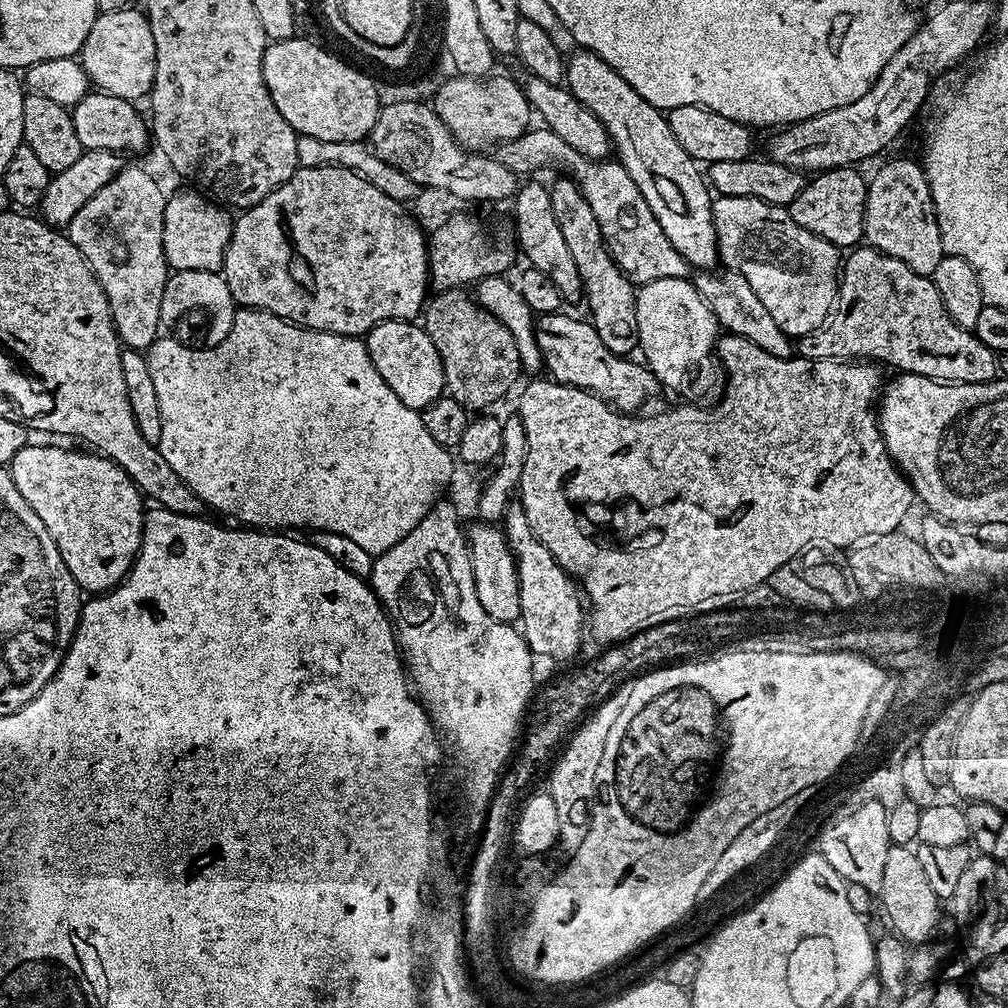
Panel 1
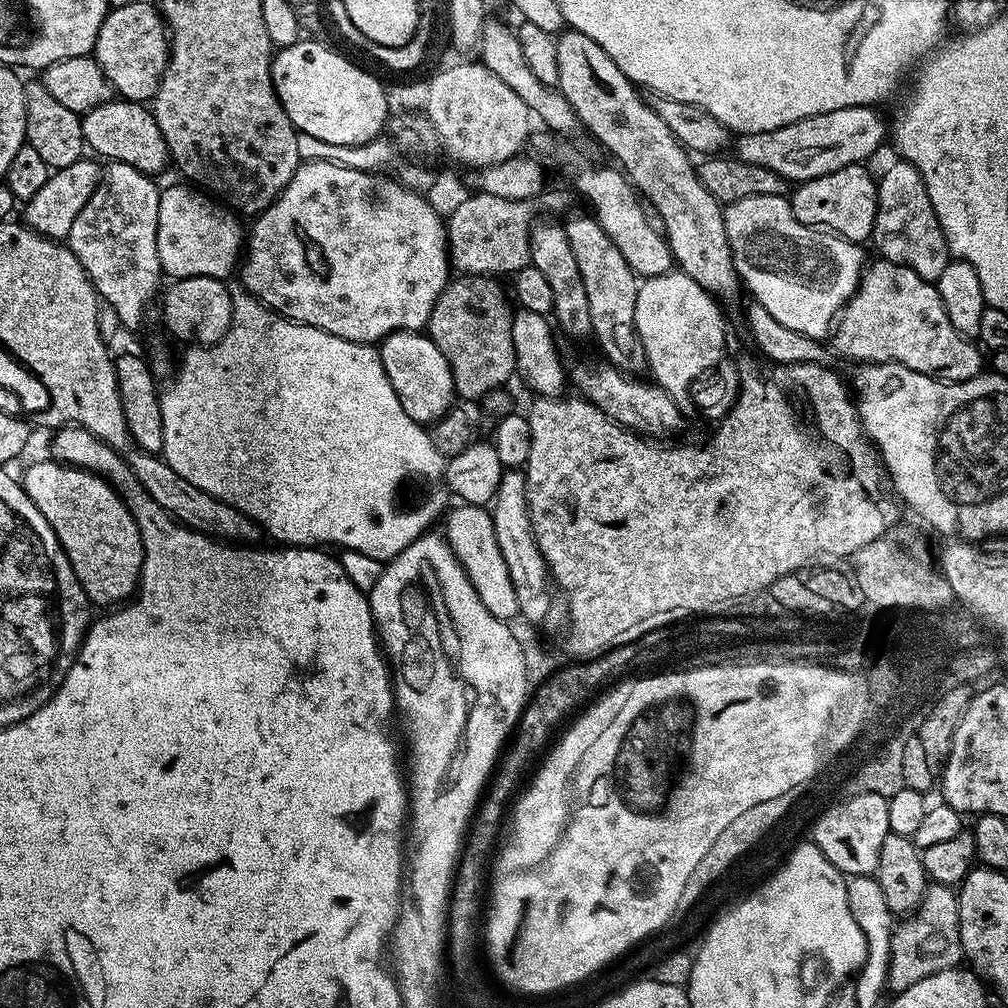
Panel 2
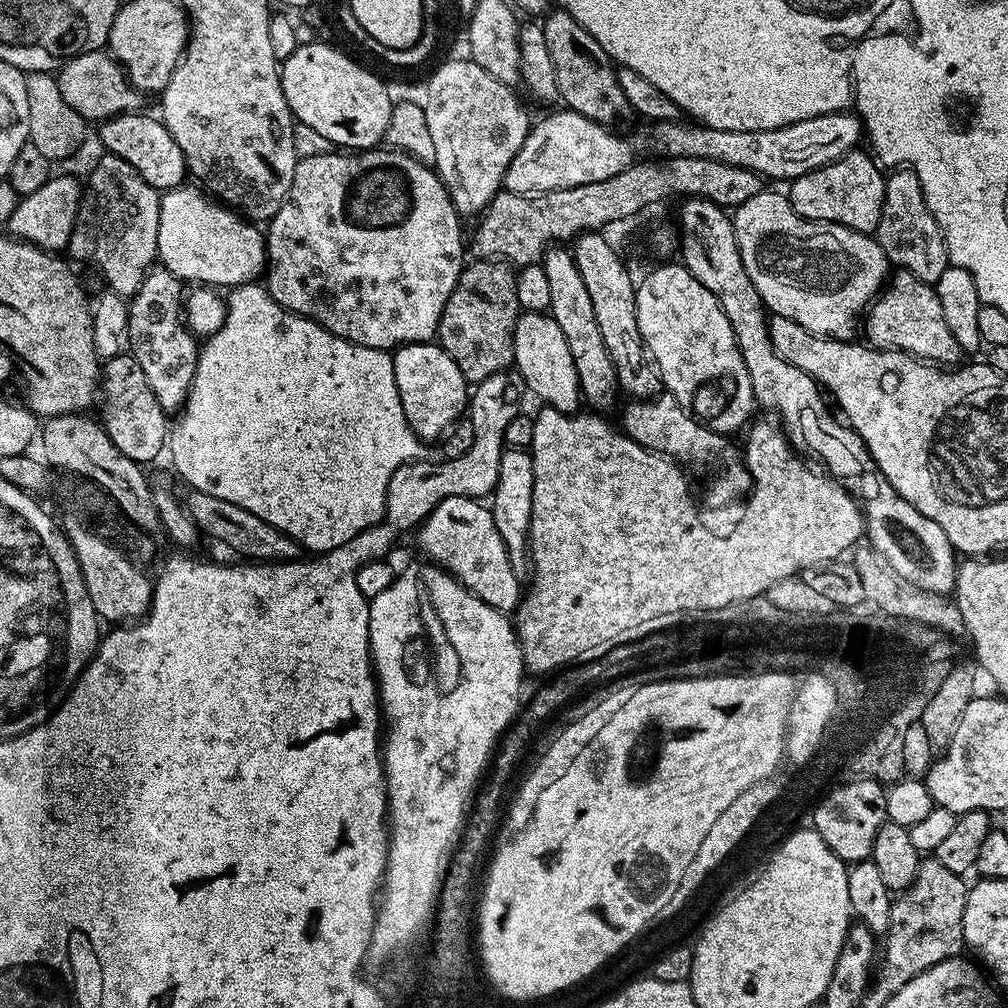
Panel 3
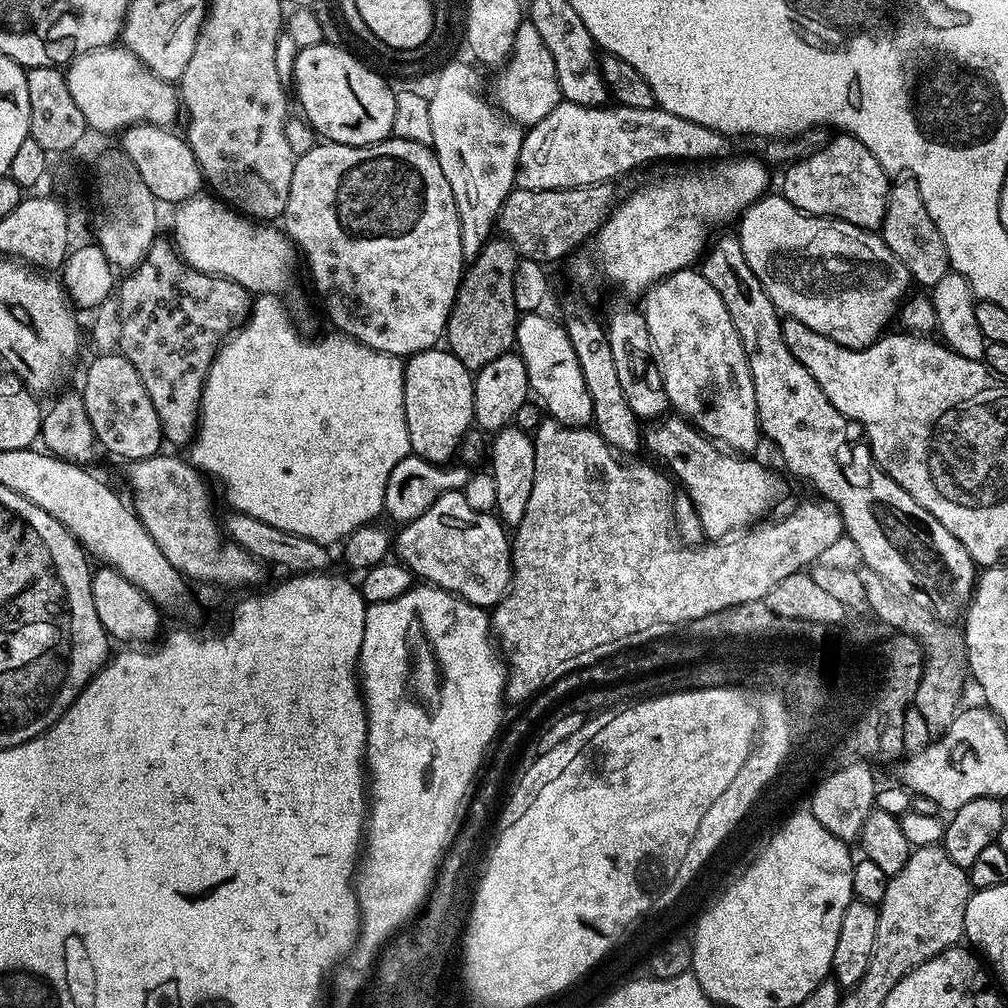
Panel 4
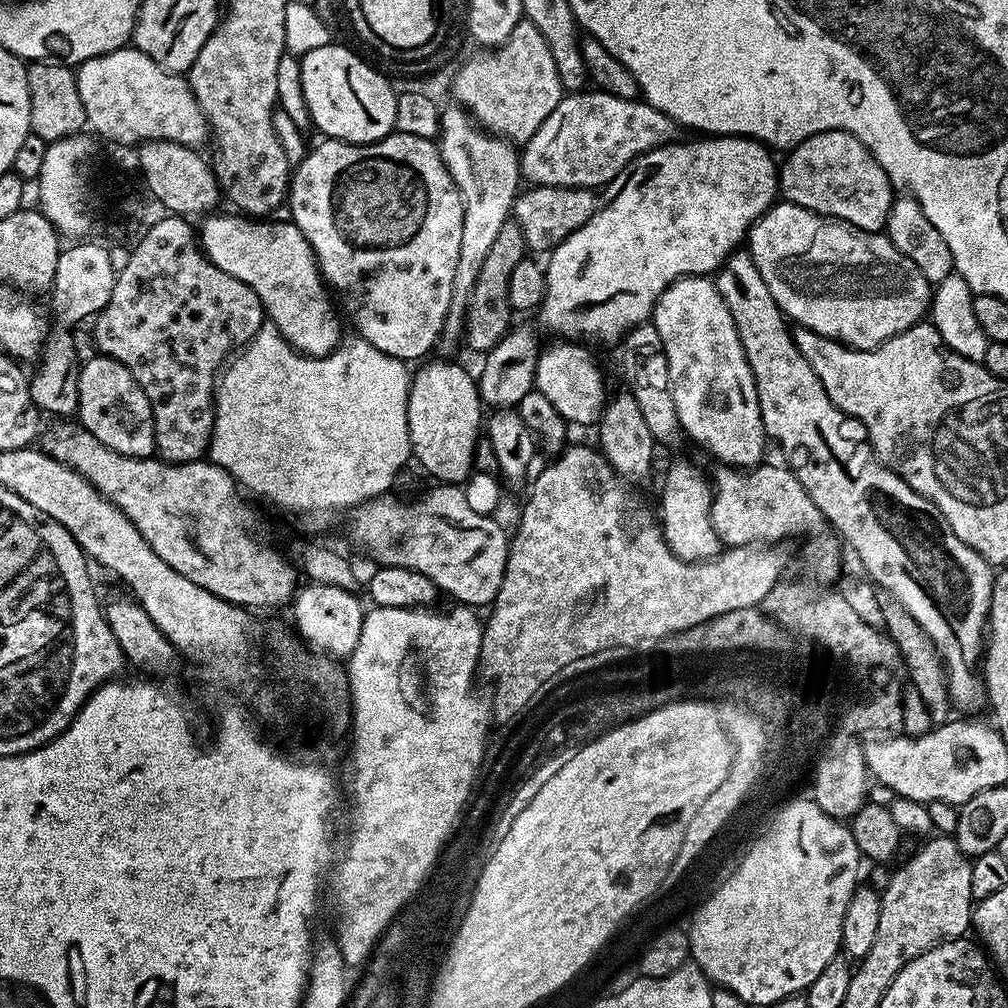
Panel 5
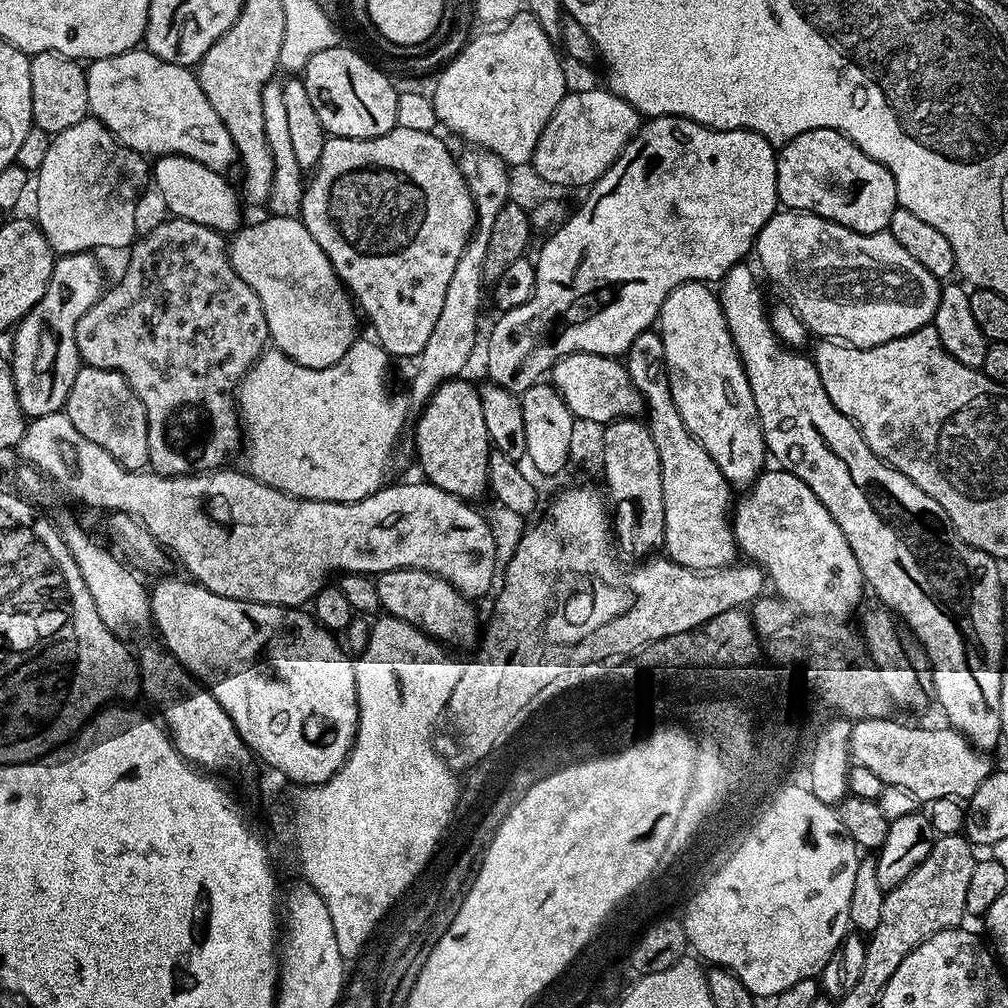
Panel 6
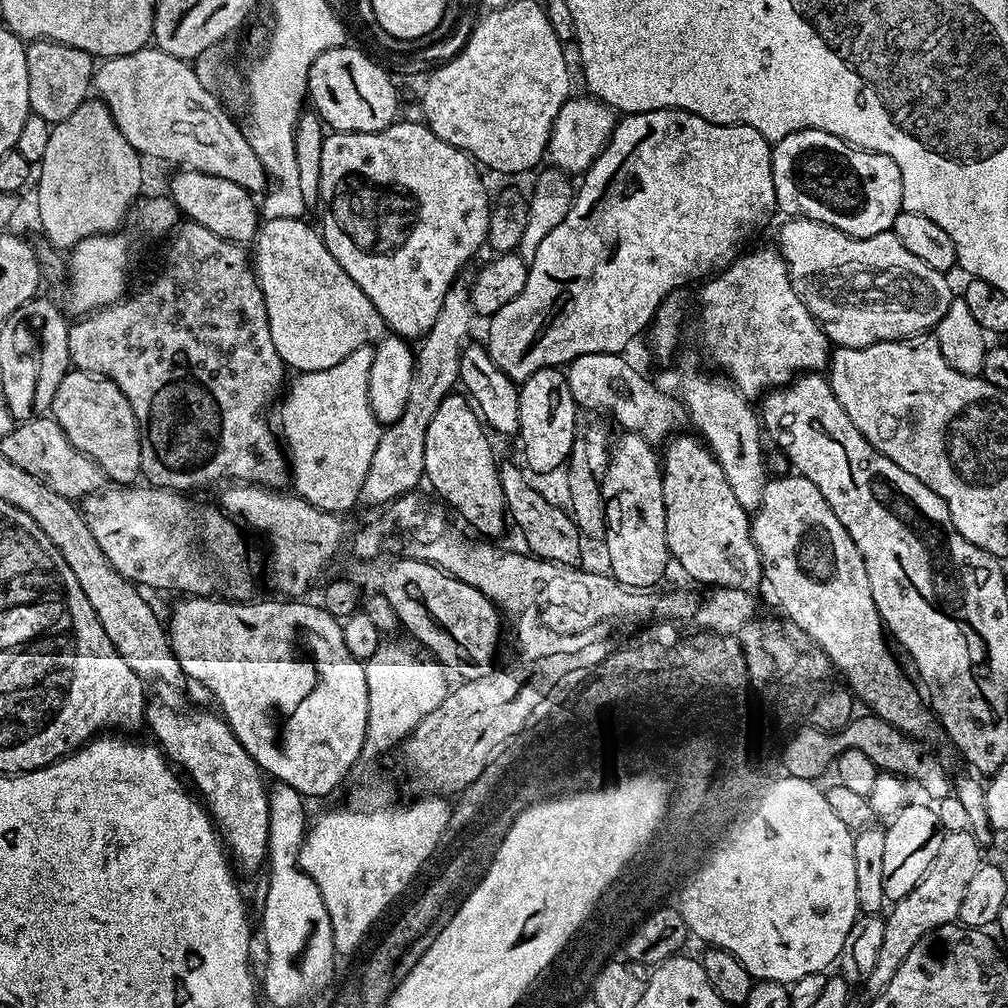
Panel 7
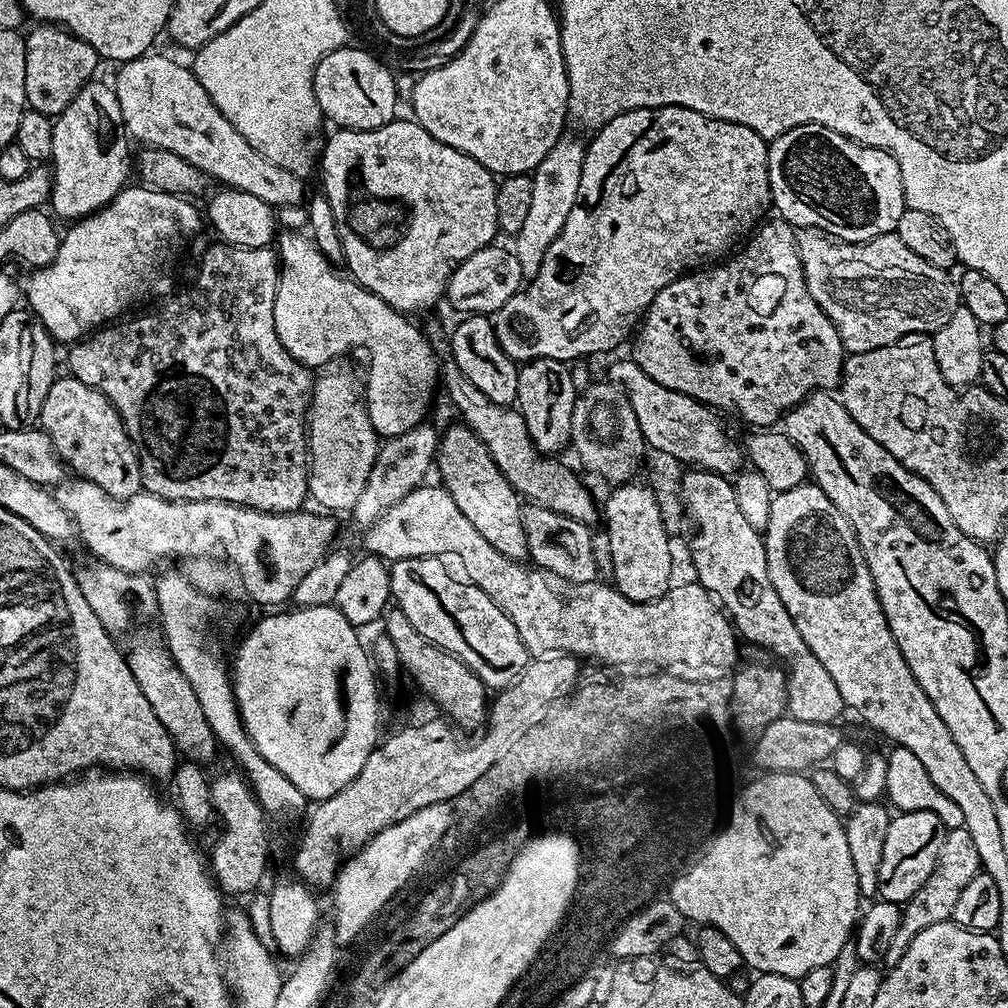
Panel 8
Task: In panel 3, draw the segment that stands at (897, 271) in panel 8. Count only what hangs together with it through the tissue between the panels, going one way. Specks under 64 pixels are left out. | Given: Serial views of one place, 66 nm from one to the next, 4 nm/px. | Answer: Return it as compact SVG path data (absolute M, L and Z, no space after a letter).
M771 190L754 194L754 198L737 206L732 216L732 225L738 250L742 254L742 266L746 266L746 274L750 274L754 290L758 290L765 309L772 316L790 318L798 322L798 326L806 326L806 330L815 336L847 341L855 337L852 335L858 332L862 313L880 295L890 276L888 259L875 235L856 232L844 224L808 220L794 211L783 191Z

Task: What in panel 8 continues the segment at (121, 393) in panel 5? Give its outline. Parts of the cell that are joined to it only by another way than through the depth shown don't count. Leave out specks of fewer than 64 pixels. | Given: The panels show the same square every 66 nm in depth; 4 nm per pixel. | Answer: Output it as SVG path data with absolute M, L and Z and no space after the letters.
M70 374L61 375L53 380L46 394L46 402L42 402L38 424L50 438L53 452L71 471L72 468L76 471L73 473L79 479L94 482L115 500L129 500L135 492L141 491L140 463L136 448L128 436L128 431L124 429L118 410L100 393L100 389L86 386L86 382L78 382Z

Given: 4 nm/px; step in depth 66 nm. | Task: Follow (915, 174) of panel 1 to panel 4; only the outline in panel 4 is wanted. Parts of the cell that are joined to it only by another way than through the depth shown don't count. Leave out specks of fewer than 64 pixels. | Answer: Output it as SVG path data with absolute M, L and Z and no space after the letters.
M900 178L888 189L886 214L882 225L882 235L886 246L894 250L898 262L906 266L917 285L925 284L930 290L950 270L950 261L946 242L942 242L942 234L938 234L938 226L934 226L934 218L930 218L930 210L926 210L926 202L922 202L922 194L915 180Z

